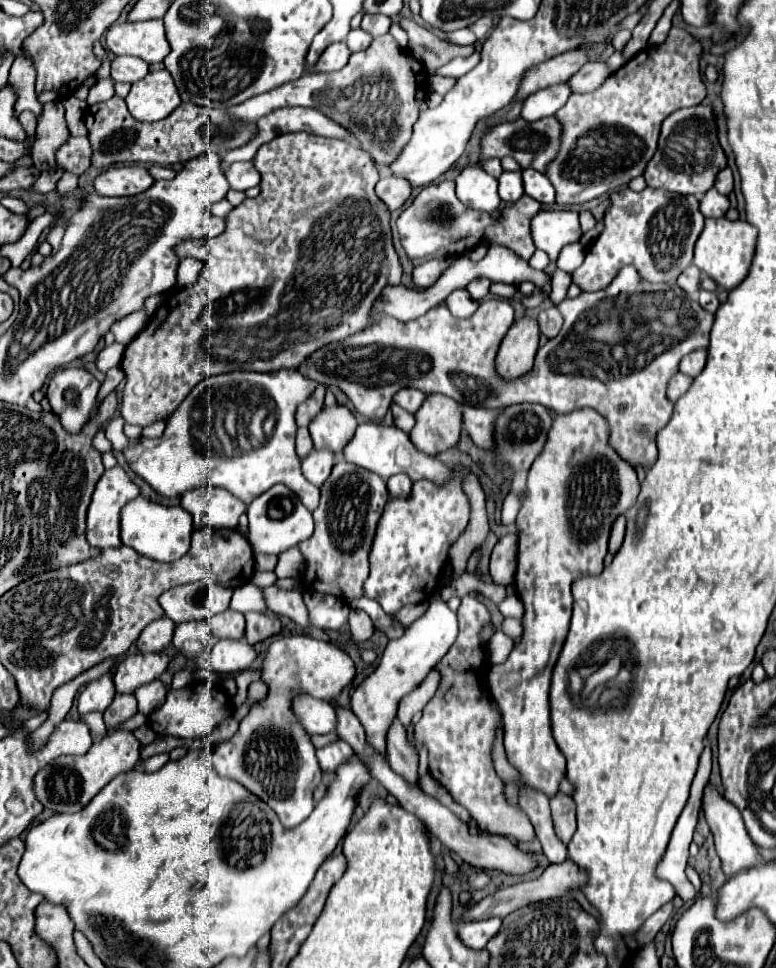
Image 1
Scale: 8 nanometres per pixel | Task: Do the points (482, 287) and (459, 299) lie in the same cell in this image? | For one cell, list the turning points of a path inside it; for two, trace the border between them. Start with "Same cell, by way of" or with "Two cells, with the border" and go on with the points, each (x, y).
Two cells, with the border (466, 288), (466, 290), (468, 290), (468, 292), (470, 293), (470, 296), (472, 296), (474, 300), (480, 302)

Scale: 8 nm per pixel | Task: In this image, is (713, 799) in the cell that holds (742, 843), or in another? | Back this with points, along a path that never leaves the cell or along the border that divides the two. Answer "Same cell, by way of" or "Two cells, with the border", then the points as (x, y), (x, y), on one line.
Same cell, by way of (727, 831)

